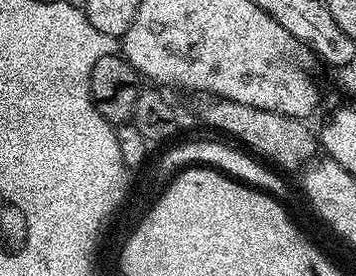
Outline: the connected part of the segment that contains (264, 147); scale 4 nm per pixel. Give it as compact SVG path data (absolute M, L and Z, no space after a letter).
M211 97L206 101L208 103L199 111L204 125L212 127L215 131L224 131L225 134L232 135L236 139L234 140L236 144L242 145L260 160L270 161L276 168L284 167L284 169L279 168L284 172L295 170L298 172L300 168L310 164L316 158L317 135L314 130L311 132L306 127L308 124L304 120L294 119L269 109L259 109L253 105L241 105L232 99Z

